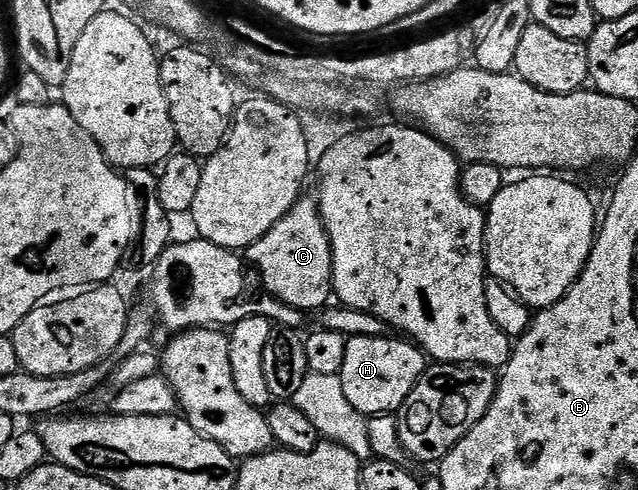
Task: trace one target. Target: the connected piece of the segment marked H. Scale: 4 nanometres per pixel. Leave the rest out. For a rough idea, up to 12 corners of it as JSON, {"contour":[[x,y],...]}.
{"contour":[[351,336],[344,395],[368,418],[397,413],[428,367],[417,344]]}

